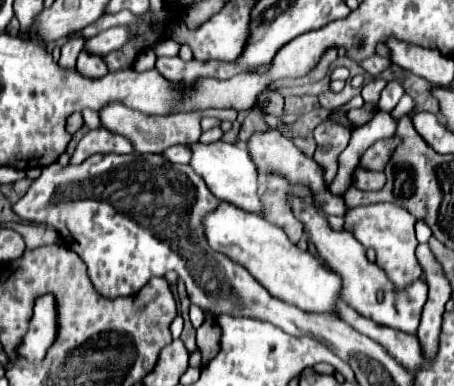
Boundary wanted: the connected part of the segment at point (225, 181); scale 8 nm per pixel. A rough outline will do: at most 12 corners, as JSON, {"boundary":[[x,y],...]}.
{"boundary":[[191,146],[191,168],[223,202],[259,214],[257,166],[247,148]]}

